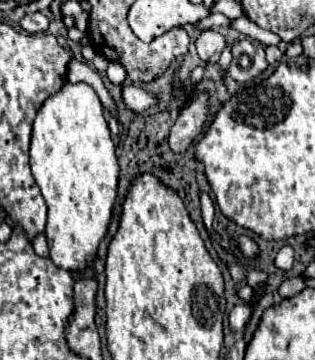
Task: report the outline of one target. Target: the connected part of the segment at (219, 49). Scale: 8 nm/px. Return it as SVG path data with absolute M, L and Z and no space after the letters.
M209 29L209 31L203 31L199 35L195 45L197 45L197 53L199 53L201 61L217 63L221 53L223 53L223 49L225 49L225 45L227 45L227 41L225 41L225 37L221 33Z

